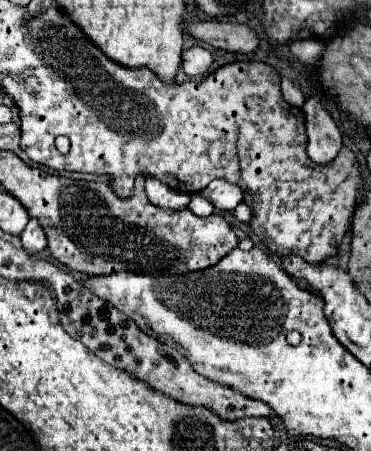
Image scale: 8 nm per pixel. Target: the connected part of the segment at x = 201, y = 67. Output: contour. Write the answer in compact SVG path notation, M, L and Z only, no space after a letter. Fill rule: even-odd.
M191 46L187 50L183 50L181 54L181 68L187 76L201 76L209 70L213 62L213 56L209 50L201 48L201 46Z

